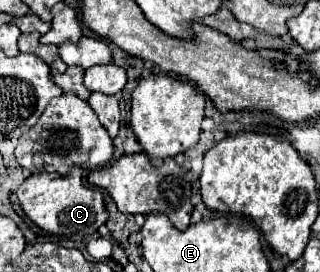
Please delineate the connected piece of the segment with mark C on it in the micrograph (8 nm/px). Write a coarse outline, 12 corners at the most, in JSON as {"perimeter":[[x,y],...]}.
{"perimeter":[[82,169],[30,175],[16,191],[40,229],[84,239],[108,221]]}

